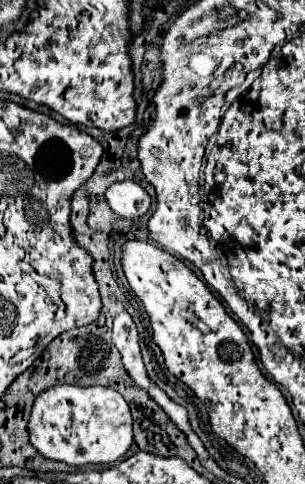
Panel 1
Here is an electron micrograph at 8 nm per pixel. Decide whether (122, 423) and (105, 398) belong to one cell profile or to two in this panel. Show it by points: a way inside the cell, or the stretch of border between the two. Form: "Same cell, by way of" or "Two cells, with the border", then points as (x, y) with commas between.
Same cell, by way of (106, 414)

